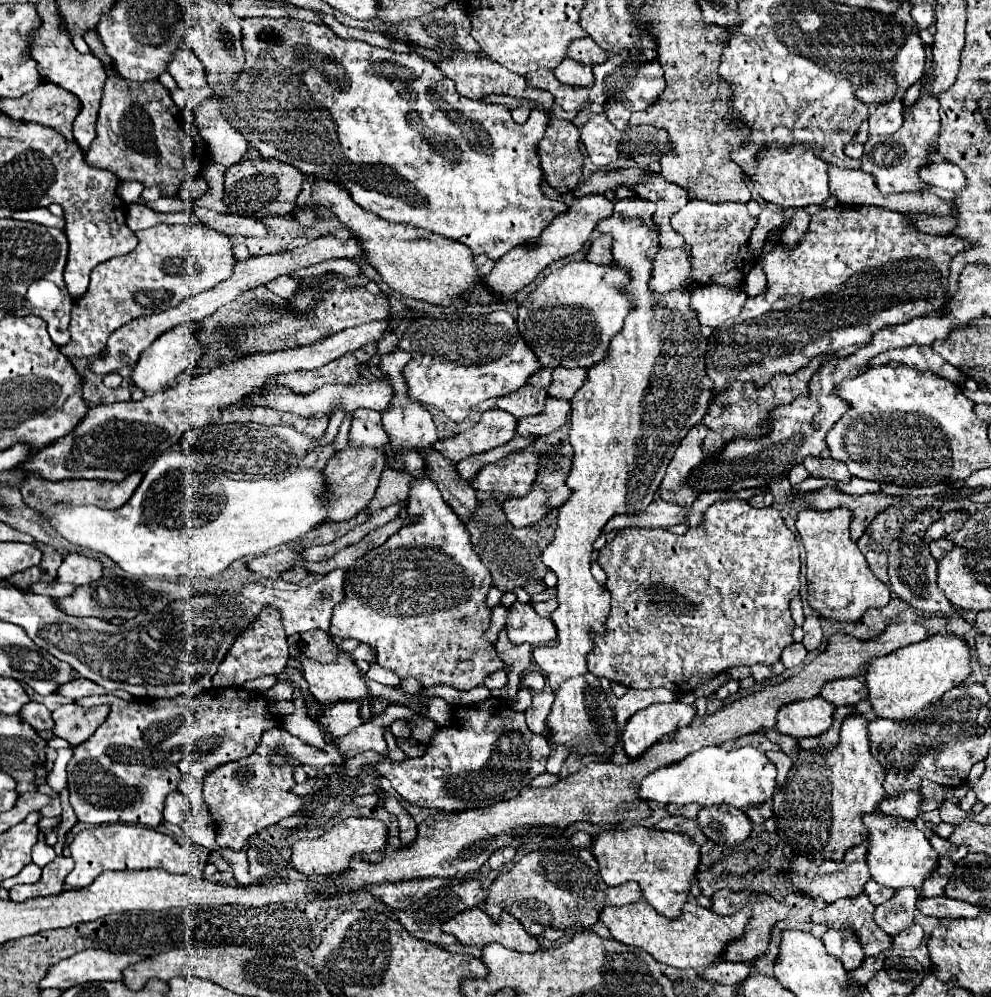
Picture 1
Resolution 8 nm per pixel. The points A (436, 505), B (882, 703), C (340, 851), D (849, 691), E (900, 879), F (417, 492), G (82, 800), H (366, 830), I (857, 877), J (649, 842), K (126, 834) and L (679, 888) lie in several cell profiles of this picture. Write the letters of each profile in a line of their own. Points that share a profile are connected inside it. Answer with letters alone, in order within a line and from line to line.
A F
B
C H
D
E
G
I
J L
K

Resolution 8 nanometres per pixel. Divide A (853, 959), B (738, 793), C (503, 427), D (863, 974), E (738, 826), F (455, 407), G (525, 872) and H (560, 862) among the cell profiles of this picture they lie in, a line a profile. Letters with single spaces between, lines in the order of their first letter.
A
B
C
D
E
F
G H

